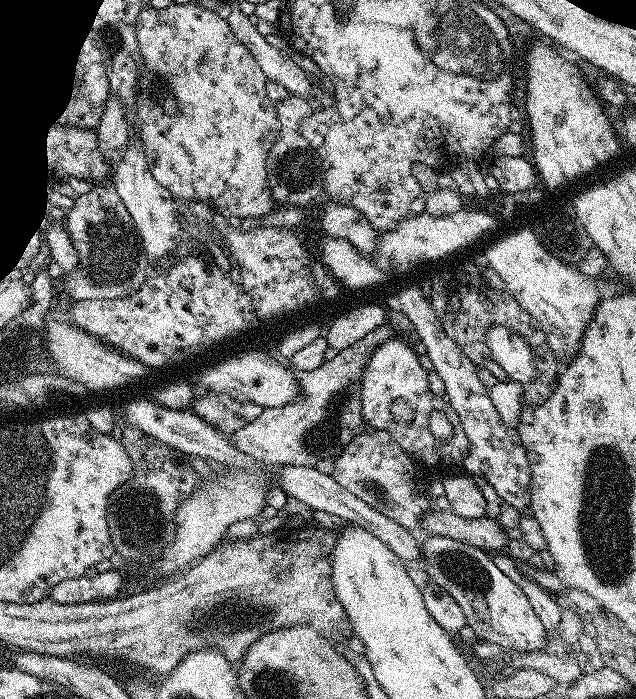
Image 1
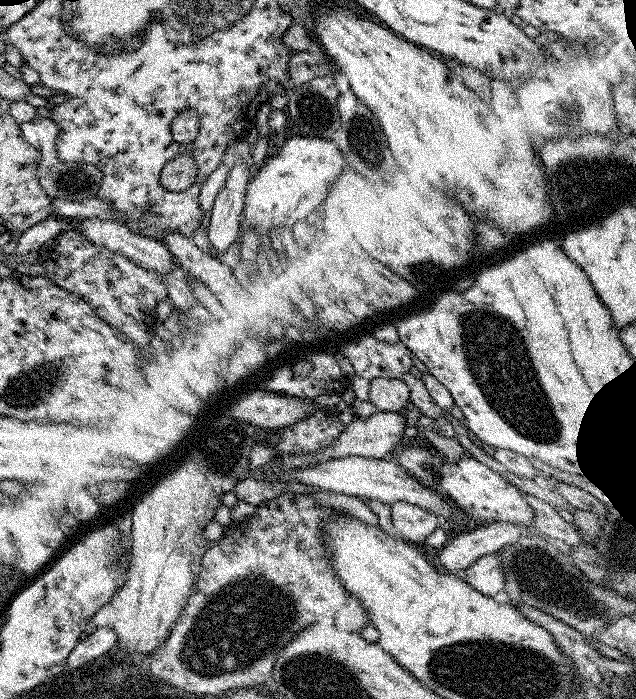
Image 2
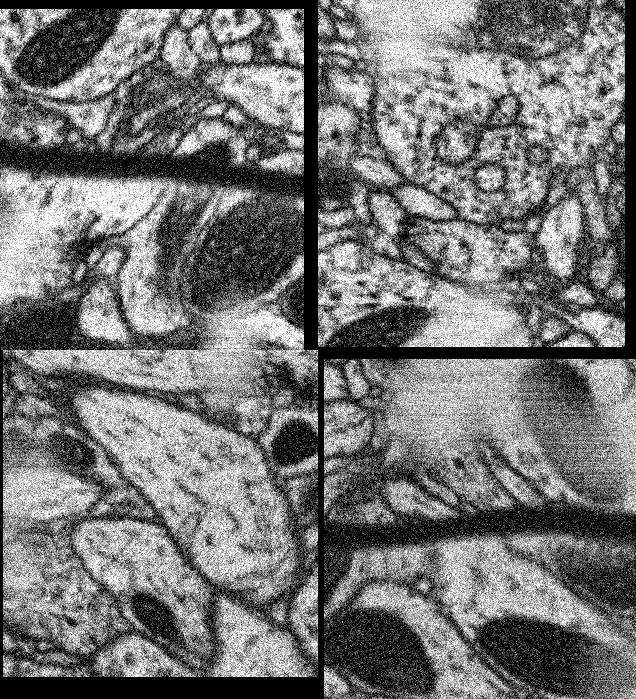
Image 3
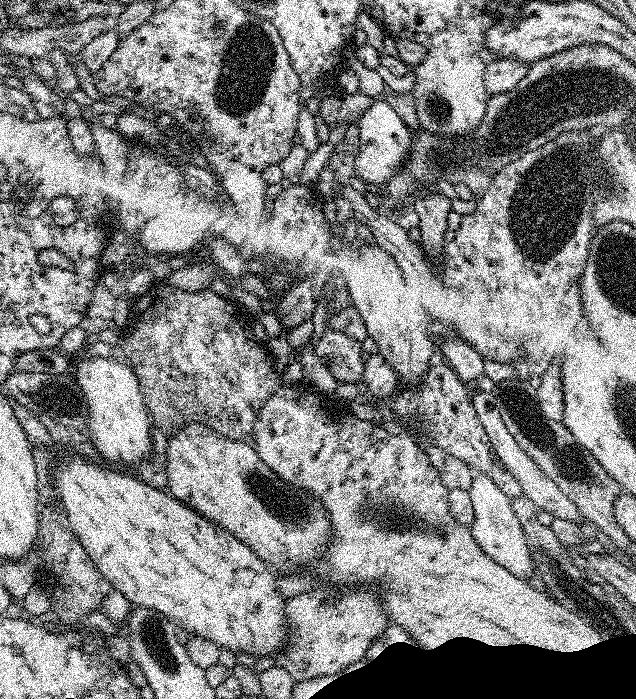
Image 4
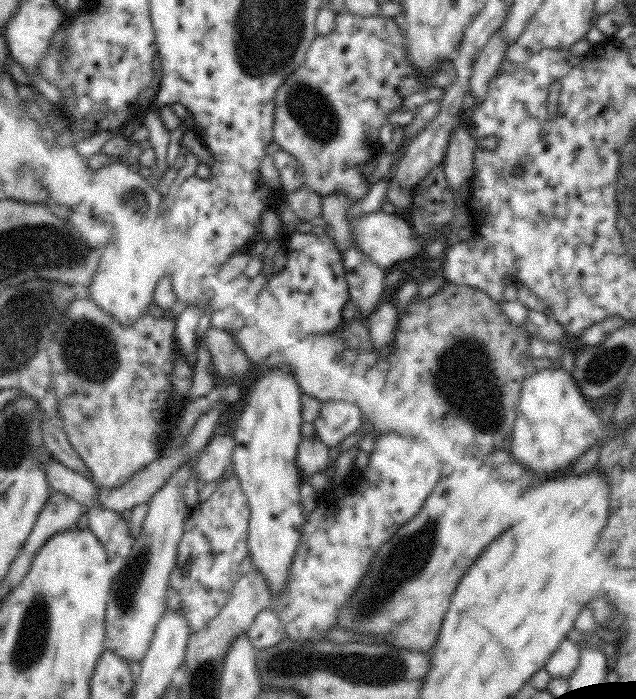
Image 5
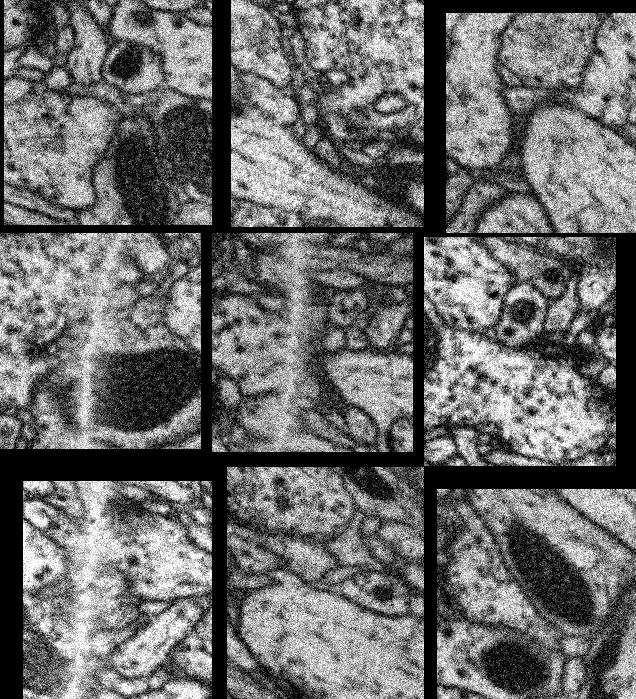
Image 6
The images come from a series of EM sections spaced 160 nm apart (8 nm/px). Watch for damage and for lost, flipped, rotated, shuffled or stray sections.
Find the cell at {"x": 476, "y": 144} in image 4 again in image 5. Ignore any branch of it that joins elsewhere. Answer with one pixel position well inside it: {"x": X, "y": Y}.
{"x": 4, "y": 242}

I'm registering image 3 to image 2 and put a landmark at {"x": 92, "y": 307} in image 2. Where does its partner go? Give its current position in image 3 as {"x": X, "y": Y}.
{"x": 431, "y": 280}

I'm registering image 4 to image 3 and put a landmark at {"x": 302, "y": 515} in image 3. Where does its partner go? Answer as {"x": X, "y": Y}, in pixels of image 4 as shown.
{"x": 206, "y": 629}

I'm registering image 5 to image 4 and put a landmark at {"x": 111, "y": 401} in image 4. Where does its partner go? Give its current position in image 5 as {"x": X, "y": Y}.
{"x": 544, "y": 393}

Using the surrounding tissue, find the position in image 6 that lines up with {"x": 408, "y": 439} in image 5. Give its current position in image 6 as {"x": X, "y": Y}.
{"x": 388, "y": 246}

